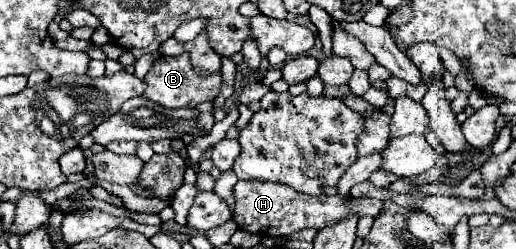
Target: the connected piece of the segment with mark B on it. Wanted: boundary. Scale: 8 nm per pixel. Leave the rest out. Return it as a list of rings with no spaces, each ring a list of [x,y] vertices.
[[[181,53],[177,57],[165,57],[161,55],[153,67],[149,69],[149,73],[145,75],[145,97],[151,99],[153,103],[159,103],[161,107],[195,107],[203,101],[215,101],[215,97],[221,93],[221,85],[223,85],[223,77],[219,71],[215,73],[197,73],[191,65],[189,53]]]

